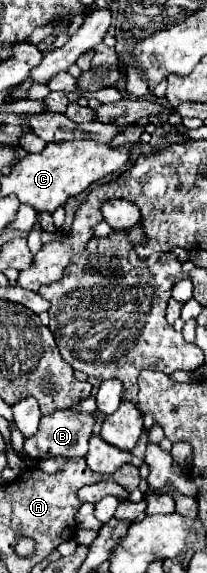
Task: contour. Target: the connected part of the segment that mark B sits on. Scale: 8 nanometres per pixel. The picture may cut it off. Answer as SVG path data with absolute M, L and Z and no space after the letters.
M68 409L44 415L34 437L24 441L24 449L32 459L84 457L92 435L94 419L88 413L72 413Z

